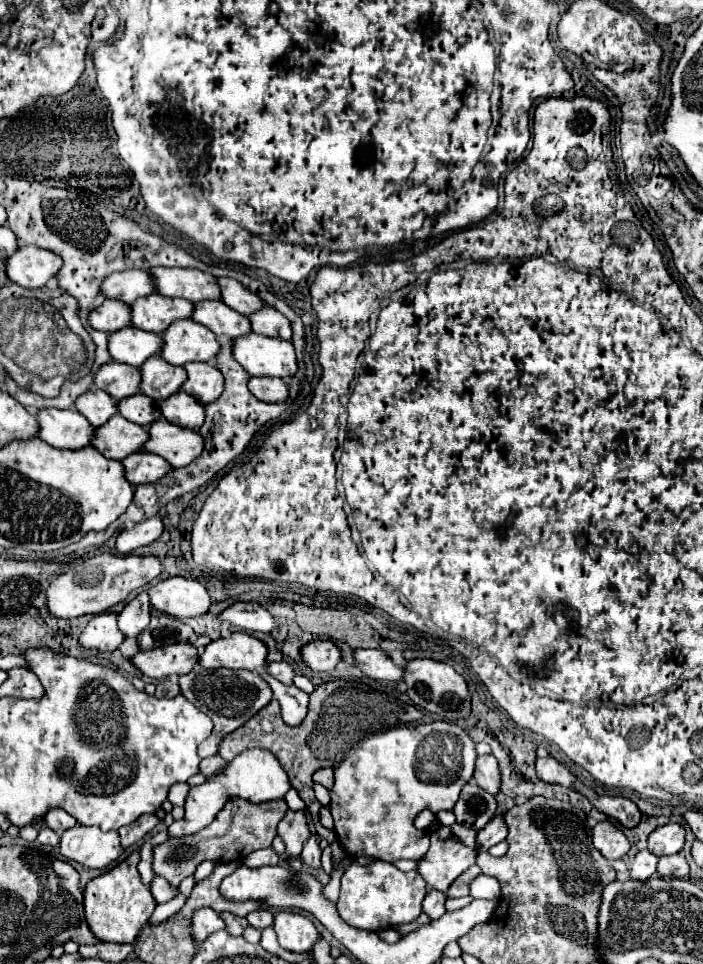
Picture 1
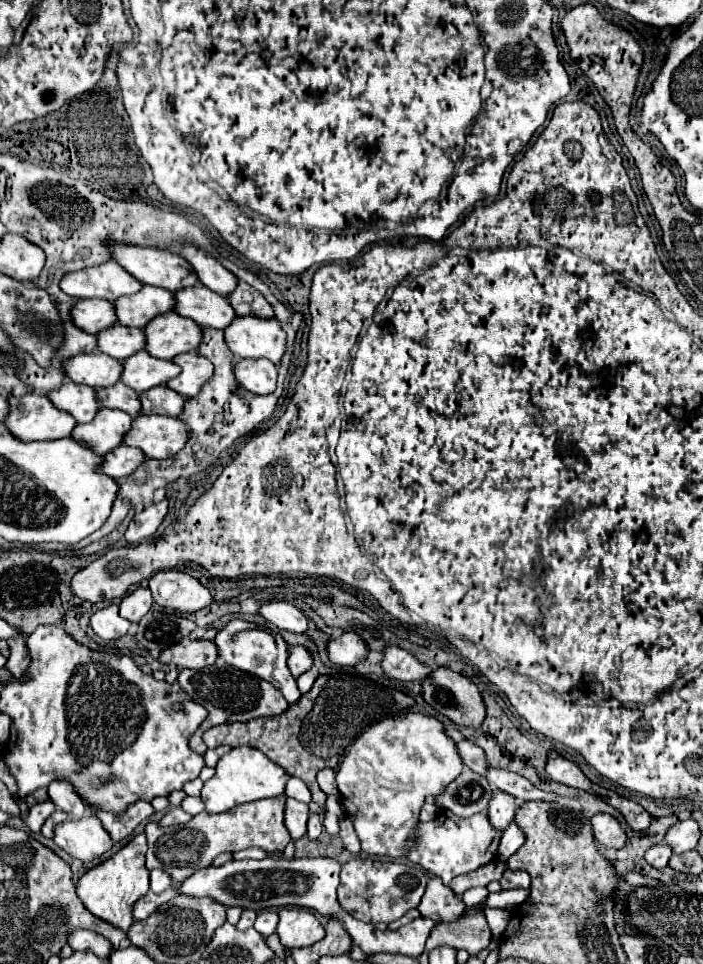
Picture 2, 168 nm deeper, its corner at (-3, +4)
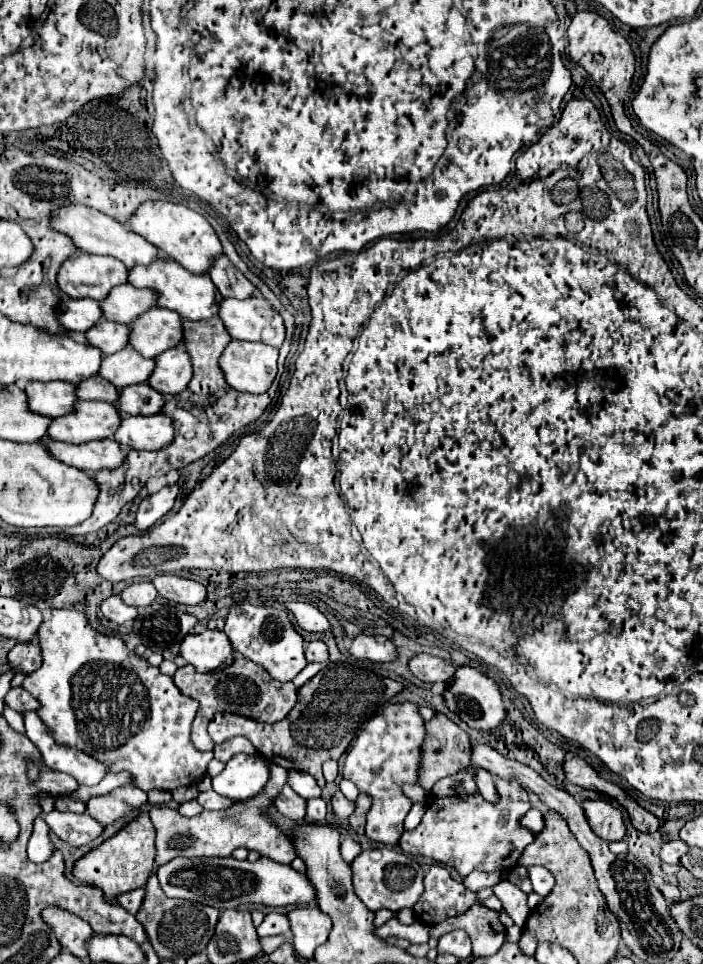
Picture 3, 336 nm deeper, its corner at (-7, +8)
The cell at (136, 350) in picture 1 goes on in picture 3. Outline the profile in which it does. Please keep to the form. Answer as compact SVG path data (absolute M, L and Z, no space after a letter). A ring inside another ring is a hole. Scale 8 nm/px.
M101 319L85 335L87 335L89 345L95 345L103 355L113 355L115 351L121 351L129 345L131 329L127 325Z

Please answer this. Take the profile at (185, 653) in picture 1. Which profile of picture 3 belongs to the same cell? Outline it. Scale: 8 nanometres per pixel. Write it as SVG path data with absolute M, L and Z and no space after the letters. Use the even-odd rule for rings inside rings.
M203 631L201 635L187 635L181 643L179 655L197 671L207 673L217 667L229 665L233 659L231 643L223 631Z

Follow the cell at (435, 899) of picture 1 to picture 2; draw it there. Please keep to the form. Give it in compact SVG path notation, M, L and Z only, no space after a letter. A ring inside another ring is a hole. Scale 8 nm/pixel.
M433 877L429 879L423 901L417 905L417 909L421 917L433 919L437 923L447 923L459 919L467 911L467 905L459 895L455 895L447 885L443 885L439 877Z

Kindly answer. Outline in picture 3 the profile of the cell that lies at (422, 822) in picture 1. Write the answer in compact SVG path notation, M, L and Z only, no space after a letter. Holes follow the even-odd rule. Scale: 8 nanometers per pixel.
M415 802L404 820L404 829L413 830L420 823L423 815L427 810L427 803Z

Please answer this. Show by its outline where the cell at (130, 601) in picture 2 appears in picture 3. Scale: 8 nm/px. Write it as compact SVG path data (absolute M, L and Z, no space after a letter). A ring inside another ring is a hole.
M133 583L129 585L123 593L121 593L121 599L125 605L131 605L131 607L147 607L155 601L157 597L157 589L153 587L153 583Z

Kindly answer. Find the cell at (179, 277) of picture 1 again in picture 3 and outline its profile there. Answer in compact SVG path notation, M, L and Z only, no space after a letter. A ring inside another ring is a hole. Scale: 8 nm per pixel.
M83 205L61 207L53 217L53 227L59 229L61 233L67 233L79 249L87 253L95 253L95 255L111 255L119 259L127 269L133 269L137 265L151 265L155 259L159 259L157 247L145 241L141 235L133 233L127 225L121 225L115 219Z

